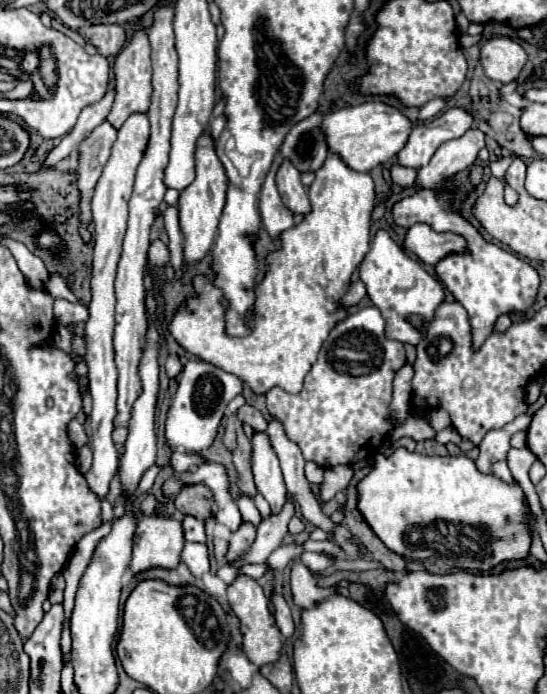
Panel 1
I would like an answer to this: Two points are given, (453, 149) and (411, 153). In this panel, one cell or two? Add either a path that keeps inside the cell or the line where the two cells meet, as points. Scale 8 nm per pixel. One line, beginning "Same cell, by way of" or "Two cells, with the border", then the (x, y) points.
Two cells, with the border (417, 169), (428, 164), (434, 152), (444, 142), (460, 138), (460, 136), (463, 136), (475, 125)

